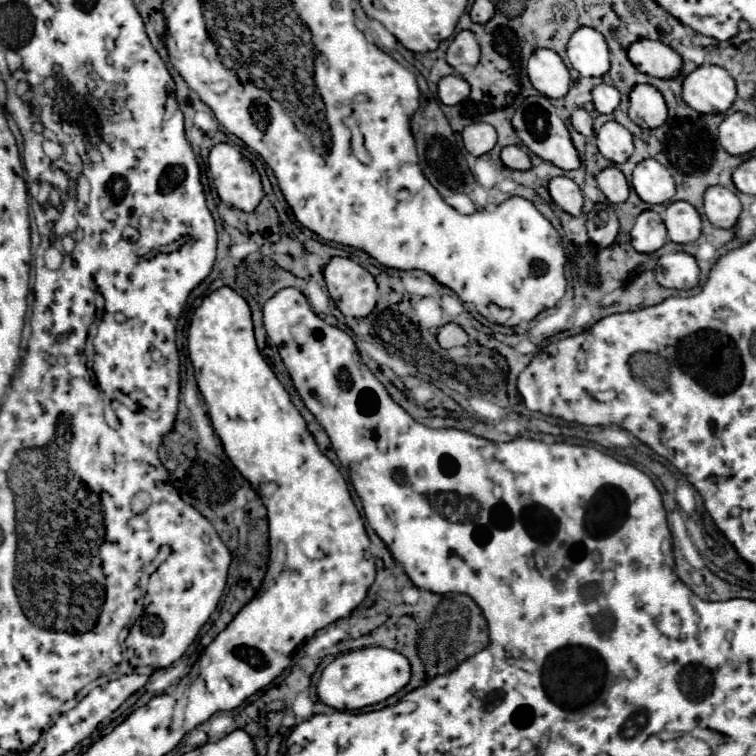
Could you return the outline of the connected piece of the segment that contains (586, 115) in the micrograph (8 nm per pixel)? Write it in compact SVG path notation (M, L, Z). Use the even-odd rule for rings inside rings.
M578 108L576 112L572 112L572 116L570 116L570 124L574 126L574 130L576 132L580 132L580 134L584 134L584 136L592 136L592 116L590 116L590 112L586 112L584 108Z

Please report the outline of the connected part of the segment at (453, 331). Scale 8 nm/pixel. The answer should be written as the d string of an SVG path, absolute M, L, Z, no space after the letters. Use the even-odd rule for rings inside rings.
M444 324L438 330L438 344L442 348L456 348L456 346L466 346L468 334L458 326L458 324Z

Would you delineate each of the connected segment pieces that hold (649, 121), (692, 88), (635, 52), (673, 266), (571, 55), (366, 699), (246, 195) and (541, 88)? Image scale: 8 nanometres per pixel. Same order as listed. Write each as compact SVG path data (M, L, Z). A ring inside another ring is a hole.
M636 84L630 92L628 116L640 128L658 128L666 120L666 104L662 94L650 84Z
M702 64L682 82L682 100L700 114L724 112L732 106L734 98L736 84L720 66Z
M636 40L628 58L640 72L656 78L674 78L682 68L682 58L660 40Z
M676 252L676 254L664 254L658 260L654 274L660 286L684 290L684 288L694 288L698 284L700 268L694 256L686 252Z
M588 26L572 34L566 56L580 76L604 76L610 68L610 52L604 36Z
M368 646L362 650L338 654L336 660L322 670L316 692L326 706L332 706L336 710L360 710L396 694L408 684L408 680L410 680L408 660L400 652L380 646Z
M216 144L210 150L208 166L222 202L244 212L252 212L258 206L264 196L260 174L234 146Z
M538 48L528 60L528 78L532 86L548 98L562 98L570 86L570 74L562 58L548 48Z

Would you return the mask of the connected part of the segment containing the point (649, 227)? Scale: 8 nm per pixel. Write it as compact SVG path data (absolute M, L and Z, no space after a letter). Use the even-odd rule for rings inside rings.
M646 210L636 218L630 236L632 236L632 246L636 248L636 252L644 252L644 254L656 252L658 248L666 244L664 222L652 210Z

